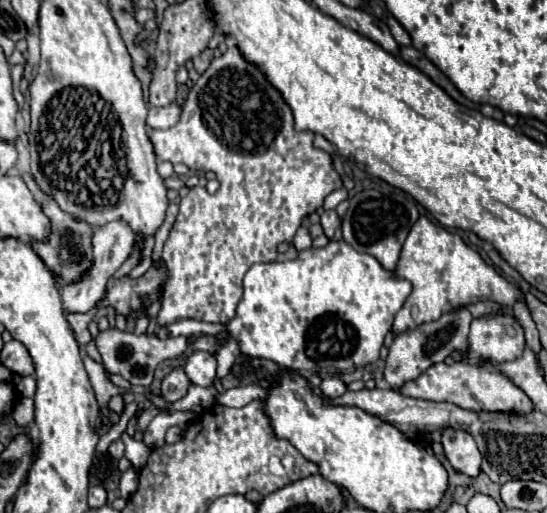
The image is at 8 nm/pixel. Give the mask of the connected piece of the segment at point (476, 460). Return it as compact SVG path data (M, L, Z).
M444 427L442 447L444 447L446 459L456 471L470 477L476 477L480 473L482 457L480 457L474 437L468 431L462 431L456 427Z

